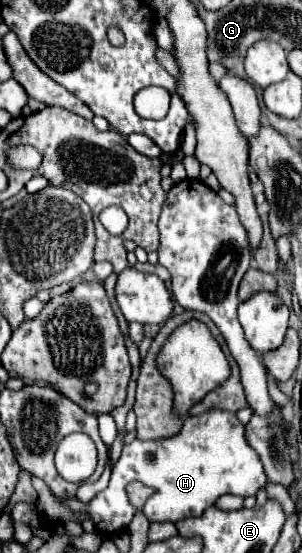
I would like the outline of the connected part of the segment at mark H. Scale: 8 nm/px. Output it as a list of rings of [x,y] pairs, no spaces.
[[[208,409],[202,415],[196,417],[188,417],[184,421],[184,427],[180,429],[178,435],[174,437],[166,437],[166,439],[152,439],[152,441],[142,441],[142,439],[134,439],[132,443],[124,445],[120,459],[116,461],[114,469],[112,469],[112,477],[110,483],[104,491],[100,491],[90,503],[82,503],[76,497],[66,497],[66,499],[58,499],[62,505],[66,505],[72,513],[82,515],[86,519],[90,519],[96,525],[96,531],[100,535],[106,535],[106,529],[124,529],[130,525],[134,517],[134,508],[128,497],[126,497],[126,485],[130,481],[140,481],[144,485],[148,485],[150,489],[154,489],[152,497],[150,497],[144,507],[143,513],[150,523],[154,521],[182,521],[188,517],[198,517],[204,513],[204,509],[212,507],[222,495],[230,493],[230,495],[238,495],[238,497],[248,497],[248,495],[256,495],[256,491],[266,485],[266,473],[264,467],[260,463],[258,453],[250,447],[250,443],[246,441],[246,429],[240,423],[240,419],[236,417],[236,413],[228,411],[228,409]]]

